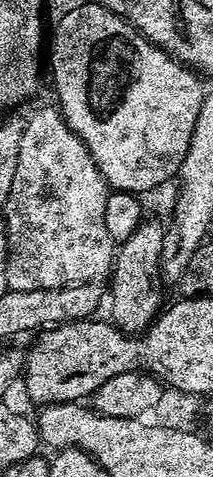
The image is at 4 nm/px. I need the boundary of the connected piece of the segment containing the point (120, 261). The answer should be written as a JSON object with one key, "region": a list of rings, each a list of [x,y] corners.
{"region":[[[142,222],[141,227],[135,229],[135,233],[131,233],[131,237],[127,237],[125,243],[120,244],[111,268],[111,276],[113,275],[113,316],[111,319],[125,333],[141,330],[144,332],[157,318],[163,307],[163,302],[161,303],[161,262],[163,262],[161,250],[165,244],[166,228],[149,222]]]}

